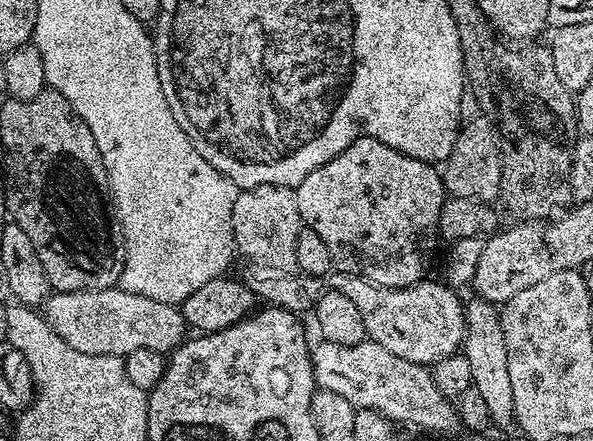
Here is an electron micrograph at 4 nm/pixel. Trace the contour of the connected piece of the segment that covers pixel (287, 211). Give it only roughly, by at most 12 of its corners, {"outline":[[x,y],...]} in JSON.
{"outline":[[292,188],[240,190],[238,254],[268,272],[296,270],[301,220]]}

